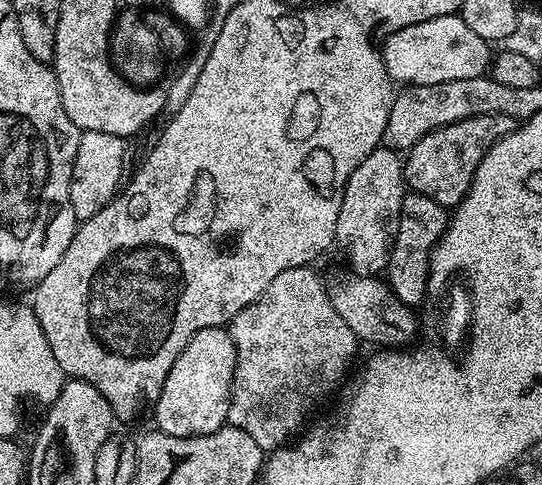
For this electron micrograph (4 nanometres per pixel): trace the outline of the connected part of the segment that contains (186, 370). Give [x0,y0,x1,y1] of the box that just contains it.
[151,328,235,437]

